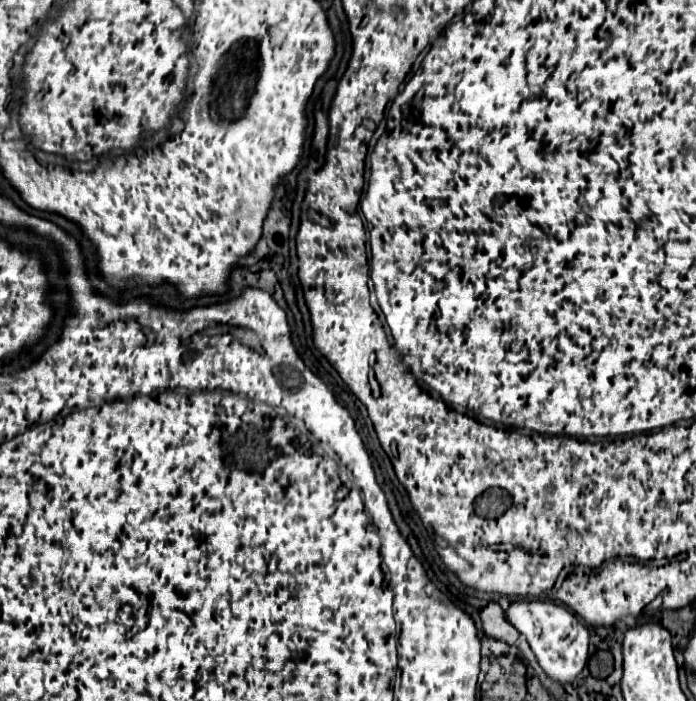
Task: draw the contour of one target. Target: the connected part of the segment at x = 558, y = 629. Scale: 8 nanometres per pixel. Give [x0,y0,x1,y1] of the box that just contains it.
[504,600,588,682]

